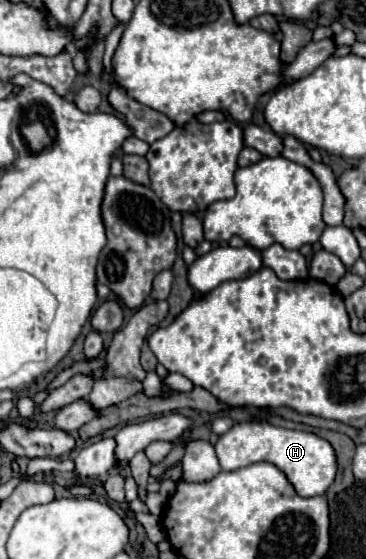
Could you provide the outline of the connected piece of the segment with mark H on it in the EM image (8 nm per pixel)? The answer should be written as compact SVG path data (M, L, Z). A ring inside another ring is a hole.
M240 422L234 424L226 434L222 434L216 442L216 456L224 472L232 472L256 462L270 462L284 472L288 482L294 486L296 494L302 498L322 496L336 476L336 452L332 444L312 432L288 430L272 424L254 424Z

